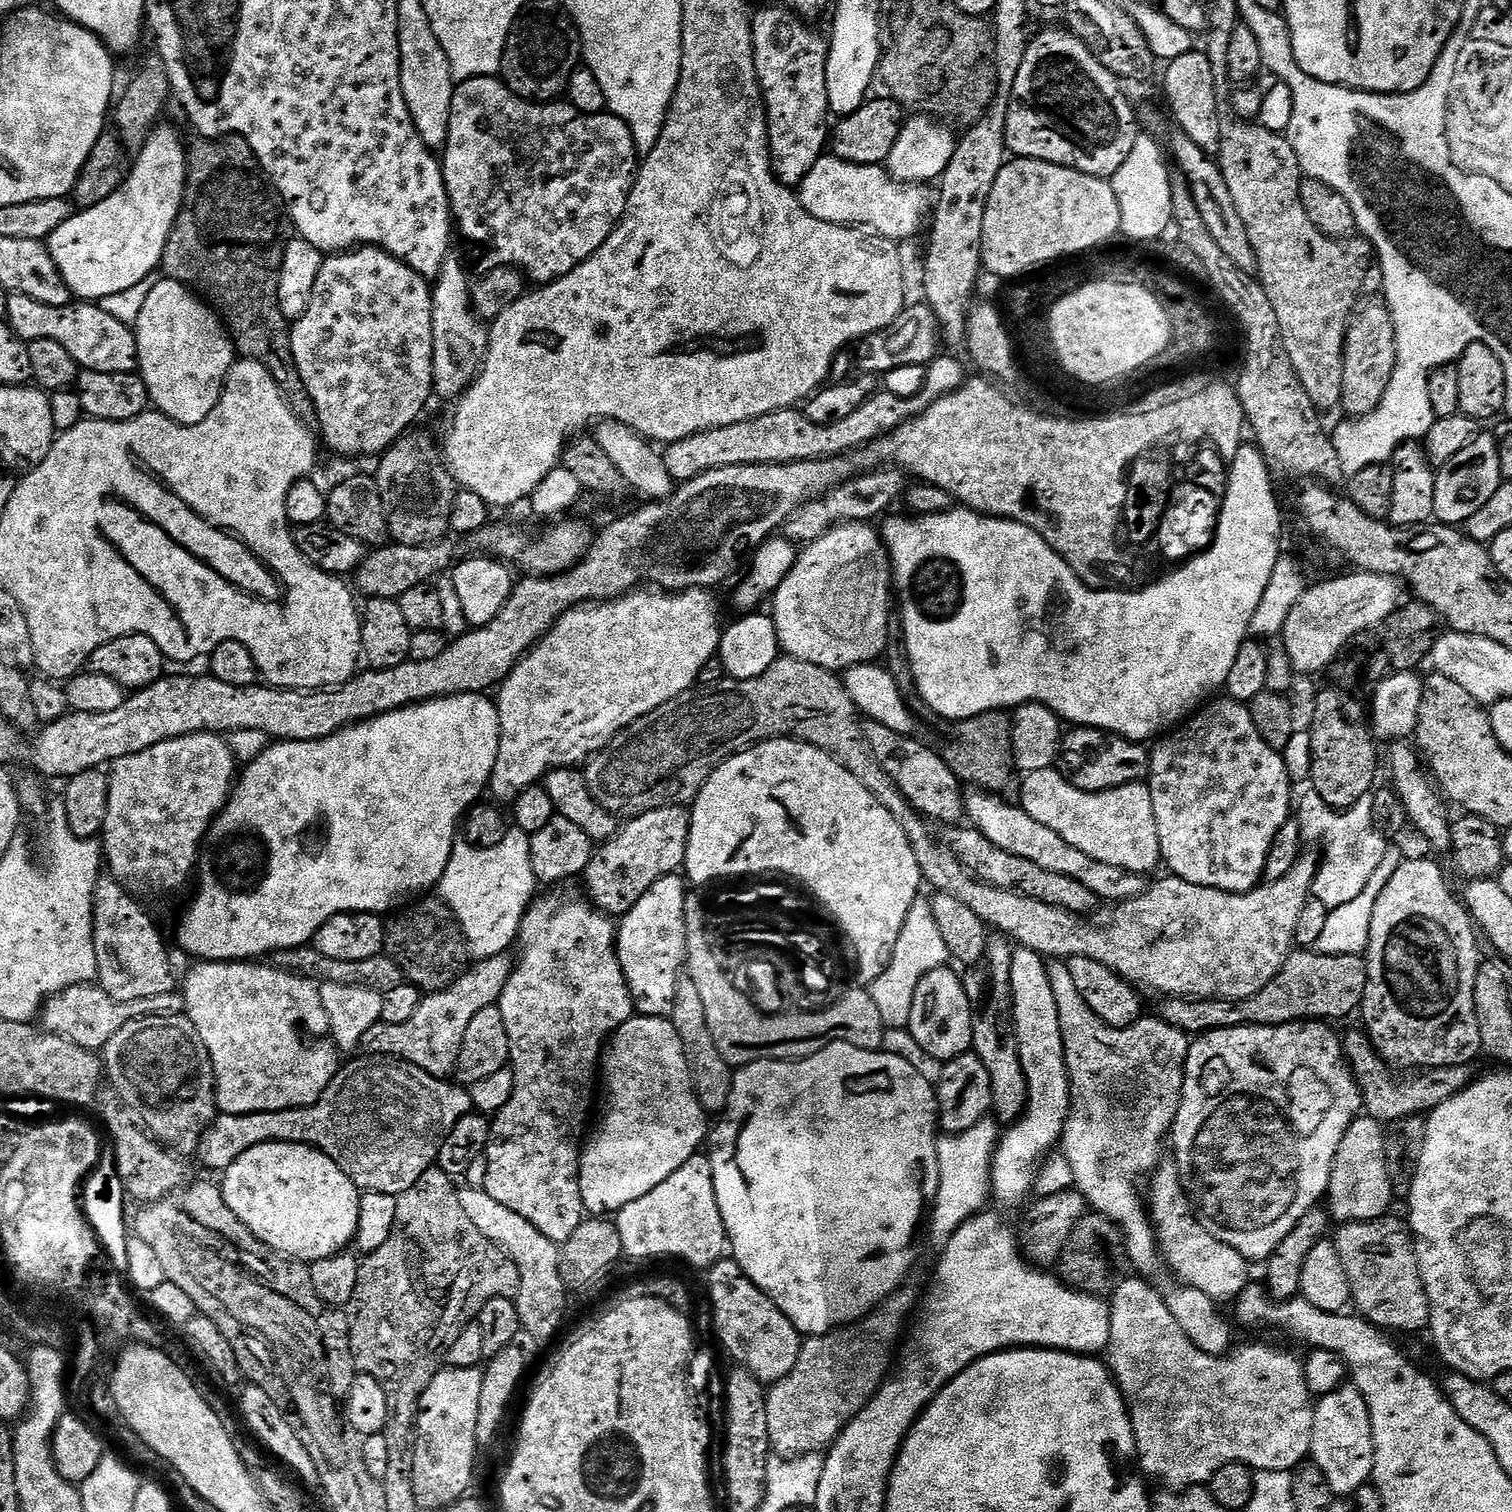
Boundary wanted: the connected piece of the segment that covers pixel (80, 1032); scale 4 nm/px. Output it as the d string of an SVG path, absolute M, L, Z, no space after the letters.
M95 983L75 984L59 992L57 996L49 996L43 1009L43 1031L53 1032L56 1036L66 1038L83 1048L103 1050L110 1038L126 1026L126 1022L141 1020L143 1016L183 1016L184 997L179 991L170 994L158 994L154 998L138 998L138 1002L118 1002L110 998Z

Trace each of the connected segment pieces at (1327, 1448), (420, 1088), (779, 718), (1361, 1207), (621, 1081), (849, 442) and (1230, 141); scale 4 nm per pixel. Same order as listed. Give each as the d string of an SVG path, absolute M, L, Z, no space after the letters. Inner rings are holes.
M1343 1391L1332 1392L1328 1396L1319 1397L1316 1404L1316 1417L1314 1418L1314 1438L1312 1439L1311 1463L1316 1463L1319 1475L1330 1482L1333 1497L1348 1498L1351 1492L1359 1493L1372 1479L1374 1466L1374 1438L1372 1437L1372 1423L1368 1407L1359 1394L1344 1396Z
M364 1054L359 1058L361 1060L352 1060L345 1068L343 1065L318 1102L309 1108L255 1112L245 1116L217 1115L215 1123L200 1140L198 1157L201 1162L208 1168L223 1170L254 1146L274 1142L309 1144L330 1157L361 1193L401 1196L410 1190L410 1186L414 1186L414 1182L418 1182L418 1178L422 1178L422 1174L426 1174L428 1168L437 1163L439 1144L450 1134L450 1130L454 1130L454 1126L458 1126L461 1118L473 1111L472 1097L459 1083L426 1074L426 1070L418 1070L418 1066L398 1060L395 1056Z
M781 655L779 659L776 659L775 662L773 662L773 665L770 666L768 670L763 671L762 674L756 678L746 678L745 680L726 678L717 684L693 686L689 688L688 691L683 692L683 694L678 698L674 698L670 702L658 706L658 710L654 710L650 714L638 718L630 726L626 726L617 736L615 736L614 739L612 739L612 743L609 747L605 748L603 752L597 752L595 756L587 761L586 767L583 769L584 781L588 787L588 793L592 795L593 800L595 800L604 811L611 812L620 818L631 818L633 816L639 816L642 812L654 810L655 808L674 808L677 806L687 805L689 802L696 799L696 795L702 790L702 786L706 781L708 781L712 771L715 770L722 761L728 759L730 756L736 755L737 752L743 752L744 749L750 748L754 744L761 744L763 740L778 740L781 738L806 742L810 746L814 746L818 750L830 754L830 758L834 758L846 770L850 770L850 774L854 774L854 778L858 778L858 782L862 782L862 786L866 786L866 790L870 790L870 794L874 794L874 798L878 798L878 802L882 802L882 806L886 806L886 810L890 810L890 814L894 814L898 826L902 826L902 830L906 834L906 838L914 850L914 858L918 858L921 877L923 877L927 883L929 880L929 882L933 884L933 889L935 889L936 892L954 894L954 898L958 898L958 902L970 906L970 910L974 910L974 914L978 914L978 918L982 918L982 922L989 929L995 930L999 935L1011 941L1013 945L1034 950L1039 956L1045 958L1059 958L1065 962L1067 962L1072 956L1094 958L1094 962L1102 962L1102 966L1106 966L1110 970L1117 972L1117 974L1121 976L1127 984L1131 984L1133 988L1139 990L1141 993L1147 994L1147 992L1157 992L1157 994L1160 995L1160 998L1175 998L1178 1000L1245 1000L1254 994L1258 994L1258 990L1265 988L1266 985L1268 985L1270 981L1279 974L1282 970L1282 966L1286 962L1289 952L1293 951L1294 945L1296 944L1298 917L1302 914L1302 906L1306 906L1306 902L1312 895L1312 883L1315 880L1316 872L1320 868L1320 860L1318 859L1317 853L1315 856L1314 853L1308 851L1305 851L1296 859L1296 865L1294 866L1294 870L1290 870L1290 874L1285 874L1284 877L1278 878L1277 880L1261 882L1257 884L1256 887L1250 889L1249 892L1223 892L1222 890L1214 890L1210 886L1194 886L1182 878L1168 874L1165 875L1165 880L1160 880L1157 884L1149 883L1142 894L1138 894L1129 900L1121 900L1115 906L1101 907L1098 914L1092 914L1089 916L1078 912L1067 912L1065 908L1060 908L1057 904L1038 902L1038 898L1025 896L1021 891L1011 892L1010 890L1002 890L998 886L989 886L984 883L984 881L977 880L971 872L964 869L962 862L958 862L956 855L953 854L945 844L937 839L937 837L936 840L932 837L932 832L928 829L928 827L930 827L929 821L921 816L915 808L911 808L910 805L908 805L908 800L898 790L898 786L894 786L894 782L886 774L886 770L882 770L882 766L873 758L872 752L868 749L862 731L862 717L860 713L857 712L854 702L850 698L847 690L844 688L843 679L841 679L837 673L826 670L822 666L814 666L810 662L802 662L793 656Z
M1361 1114L1346 1130L1330 1170L1326 1211L1337 1225L1382 1220L1394 1201L1390 1174L1386 1166L1385 1125L1373 1116Z
M636 1014L633 1015L631 1020L627 1020L620 1029L612 1033L610 1043L603 1053L602 1080L603 1076L604 1121L601 1122L600 1128L594 1129L593 1132L591 1129L580 1154L580 1189L582 1190L584 1211L596 1218L604 1218L609 1214L621 1212L623 1208L630 1206L630 1202L638 1202L638 1198L650 1194L650 1190L654 1190L654 1186L662 1186L662 1182L666 1182L666 1178L670 1178L670 1174L674 1174L674 1170L678 1170L678 1166L686 1166L686 1162L690 1162L690 1158L697 1155L705 1147L710 1136L710 1120L704 1108L698 1102L696 1092L692 1089L692 1075L688 1069L686 1054L682 1050L682 1042L679 1040L678 1032L672 1025L671 1019L663 1016L641 1016Z
M937 355L936 359L927 365L924 388L918 394L914 394L914 398L898 398L880 390L866 402L862 402L862 406L858 406L854 414L849 414L848 417L842 418L842 422L834 422L830 426L818 426L810 422L799 407L783 408L777 412L762 414L758 418L750 418L746 422L734 422L734 426L718 426L714 430L699 432L690 438L682 438L667 445L662 452L666 470L670 470L673 481L683 482L726 466L793 464L847 456L858 448L865 448L879 436L888 435L906 421L921 416L931 404L938 402L938 398L964 385L966 373L963 362L944 355Z
M1221 119L1218 163L1222 178L1226 178L1226 186L1234 198L1234 206L1238 206L1242 226L1246 226L1250 246L1254 246L1254 258L1258 258L1256 276L1266 290L1266 298L1270 298L1270 306L1274 306L1278 326L1282 330L1282 342L1286 346L1286 354L1290 354L1290 366L1294 366L1294 374L1298 374L1298 382L1302 382L1302 390L1306 390L1313 408L1339 409L1344 339L1348 323L1361 303L1360 291L1368 276L1370 245L1363 238L1333 240L1318 231L1310 218L1306 218L1306 210L1300 201L1300 163L1292 145L1281 133L1266 130L1258 122Z

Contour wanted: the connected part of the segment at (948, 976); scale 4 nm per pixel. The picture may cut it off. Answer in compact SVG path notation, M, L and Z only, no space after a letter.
M945 966L938 970L930 970L922 982L918 982L918 990L914 990L914 1002L907 1009L910 1032L925 1052L943 1062L963 1056L972 1046L972 1011L970 998L966 998L966 990L961 973L951 972Z

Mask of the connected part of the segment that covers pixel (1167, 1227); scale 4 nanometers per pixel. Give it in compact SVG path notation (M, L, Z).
M1164 1162L1157 1167L1150 1177L1152 1183L1152 1200L1150 1196L1150 1215L1152 1227L1156 1230L1156 1242L1160 1245L1160 1255L1167 1271L1173 1272L1175 1279L1187 1288L1202 1290L1202 1294L1217 1302L1235 1301L1243 1288L1248 1287L1249 1261L1244 1259L1234 1246L1226 1246L1226 1242L1218 1242L1214 1234L1206 1234L1206 1230L1198 1222L1192 1201L1184 1185L1180 1183L1180 1171L1175 1163Z

